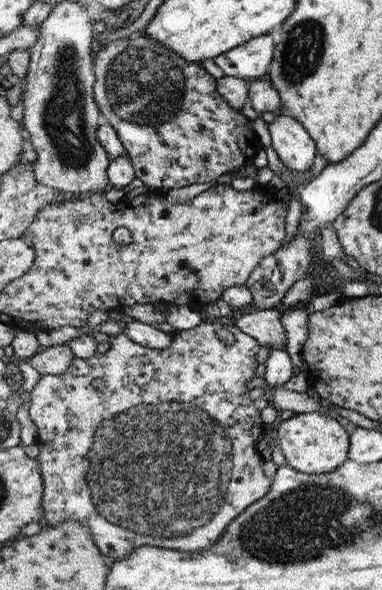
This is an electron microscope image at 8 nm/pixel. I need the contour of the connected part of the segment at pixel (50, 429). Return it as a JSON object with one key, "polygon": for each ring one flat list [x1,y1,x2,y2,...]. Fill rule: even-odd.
{"polygon":[[204,321,190,330,176,332,173,335,172,345,162,350,146,348,132,341,124,333,112,337,110,349,106,354,97,354,96,352,90,359,72,359,73,361,66,372,57,375,41,375,40,380,31,392,30,420,32,419,38,428,36,443,40,453,36,459,39,461,45,486,43,510,46,520,48,524,52,525,68,519,80,521,95,536,95,543,99,545,100,552,103,552,110,560,122,560,130,552,141,546,170,548,170,550,180,550,180,552,206,550,208,546,212,546,224,534,229,524,241,512,246,511,258,499,262,499,268,494,268,488,270,488,270,482,272,482,270,477,266,476,264,470,262,470,260,454,254,448,256,440,262,438,260,410,254,406,252,400,246,398,246,394,248,394,246,382,254,378,256,352,260,350,261,345,258,344,255,337,245,333,237,326],[220,328,234,334,232,344,226,344,218,338],[97,378,104,381,104,389,100,390,100,388,94,387,92,382]]}

